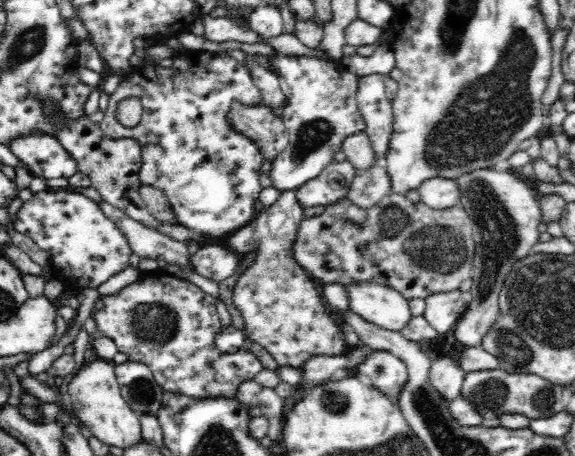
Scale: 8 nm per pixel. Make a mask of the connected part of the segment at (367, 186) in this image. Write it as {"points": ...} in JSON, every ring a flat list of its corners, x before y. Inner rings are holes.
{"points":[[379,163,366,170,362,176,354,178,347,197,363,209,369,209,380,203,383,196,392,191,390,181,387,169,383,163]]}

